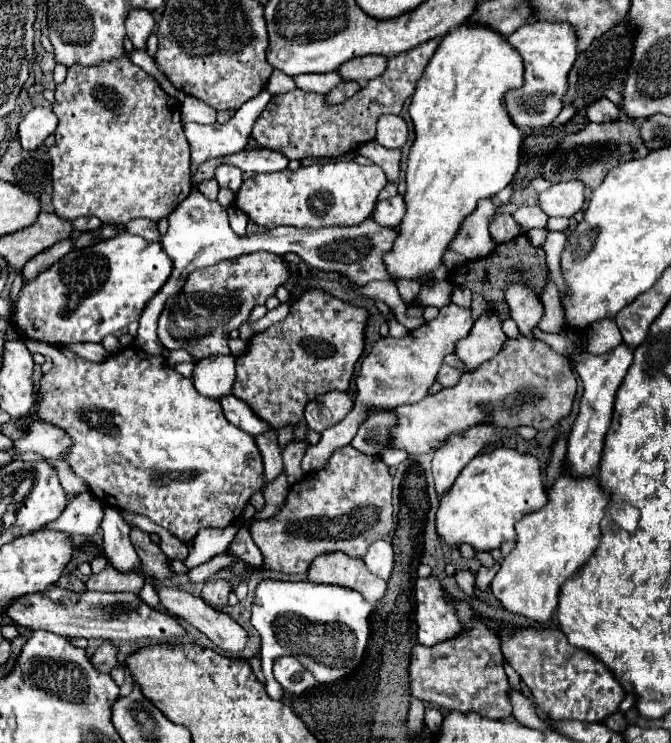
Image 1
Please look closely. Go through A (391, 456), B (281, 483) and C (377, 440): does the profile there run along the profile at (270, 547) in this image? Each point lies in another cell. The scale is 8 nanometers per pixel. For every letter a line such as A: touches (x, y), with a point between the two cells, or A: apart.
A: touches (385, 463)
B: touches (276, 509)
C: touches (362, 452)

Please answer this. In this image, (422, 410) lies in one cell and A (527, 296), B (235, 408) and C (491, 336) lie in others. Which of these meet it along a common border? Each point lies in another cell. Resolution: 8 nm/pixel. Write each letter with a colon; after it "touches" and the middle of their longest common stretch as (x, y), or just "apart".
A: touches (526, 336)
B: apart
C: touches (488, 360)

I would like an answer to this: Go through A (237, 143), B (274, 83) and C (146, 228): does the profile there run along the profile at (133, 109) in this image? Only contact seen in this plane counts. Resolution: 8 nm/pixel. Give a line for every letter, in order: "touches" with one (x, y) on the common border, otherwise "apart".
A: touches (189, 150)
B: apart
C: touches (141, 217)

